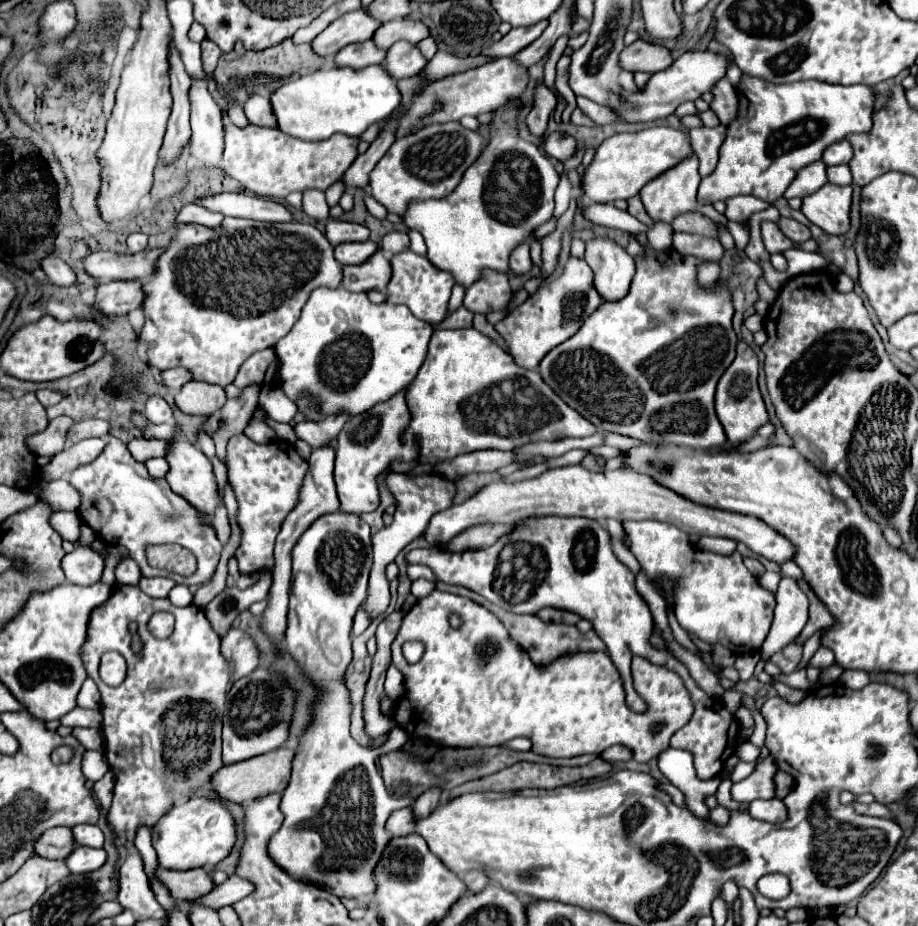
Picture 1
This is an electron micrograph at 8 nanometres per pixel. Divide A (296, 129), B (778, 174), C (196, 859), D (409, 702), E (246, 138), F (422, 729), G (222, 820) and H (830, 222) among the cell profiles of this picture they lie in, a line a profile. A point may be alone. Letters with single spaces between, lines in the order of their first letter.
A
B
C G
D F
E
H

